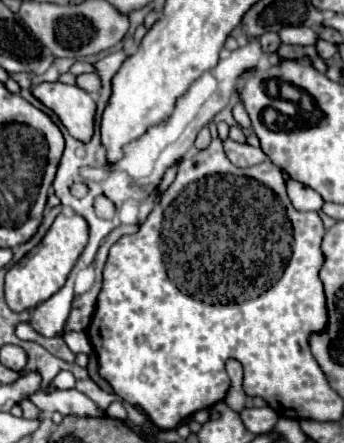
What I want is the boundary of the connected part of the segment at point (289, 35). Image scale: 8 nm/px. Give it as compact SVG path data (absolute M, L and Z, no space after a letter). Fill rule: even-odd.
M286 26L284 30L278 32L278 36L284 44L300 44L300 46L316 44L316 32L304 26Z

